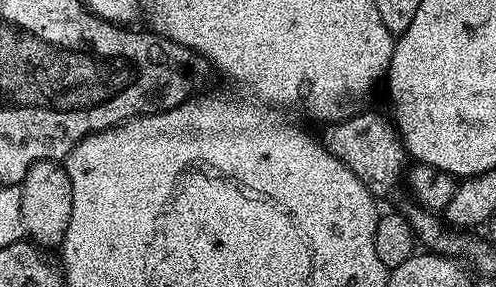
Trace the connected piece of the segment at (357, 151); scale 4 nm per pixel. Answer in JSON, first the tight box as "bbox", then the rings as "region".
{"bbox":[323,113,407,195],"region":[[[357,113],[346,115],[339,121],[324,126],[323,144],[347,171],[351,171],[374,195],[389,193],[397,184],[402,184],[407,169],[405,145],[390,118],[381,113]]]}

